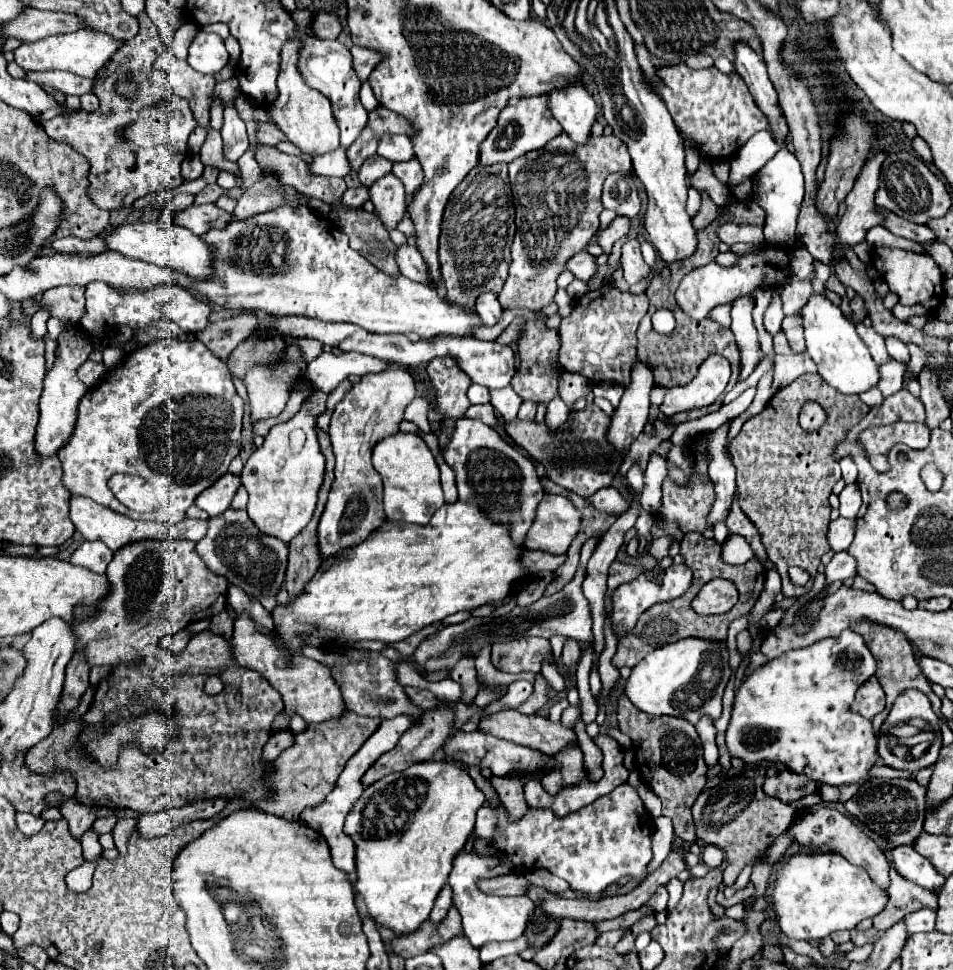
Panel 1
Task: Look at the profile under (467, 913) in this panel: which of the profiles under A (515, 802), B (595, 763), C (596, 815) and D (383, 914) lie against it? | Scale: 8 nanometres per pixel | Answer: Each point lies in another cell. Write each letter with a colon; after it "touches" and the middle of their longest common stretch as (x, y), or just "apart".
A: apart
B: apart
C: touches (498, 858)
D: touches (450, 865)

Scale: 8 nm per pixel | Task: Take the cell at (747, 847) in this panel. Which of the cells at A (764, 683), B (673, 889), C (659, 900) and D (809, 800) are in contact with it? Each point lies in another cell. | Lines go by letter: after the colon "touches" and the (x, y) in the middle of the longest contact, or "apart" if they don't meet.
A: touches (756, 764)
B: apart
C: apart
D: touches (792, 807)

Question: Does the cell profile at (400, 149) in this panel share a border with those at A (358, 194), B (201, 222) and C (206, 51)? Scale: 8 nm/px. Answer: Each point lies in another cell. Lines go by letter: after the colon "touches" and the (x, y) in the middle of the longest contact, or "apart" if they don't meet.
A: apart
B: apart
C: apart

